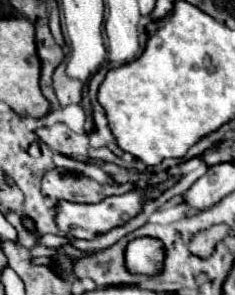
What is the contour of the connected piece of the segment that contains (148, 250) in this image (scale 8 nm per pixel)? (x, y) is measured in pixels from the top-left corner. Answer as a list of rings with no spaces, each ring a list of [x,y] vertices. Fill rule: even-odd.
[[[135,239],[127,245],[125,251],[125,263],[131,273],[147,273],[153,275],[161,269],[163,261],[163,245],[157,239]]]

